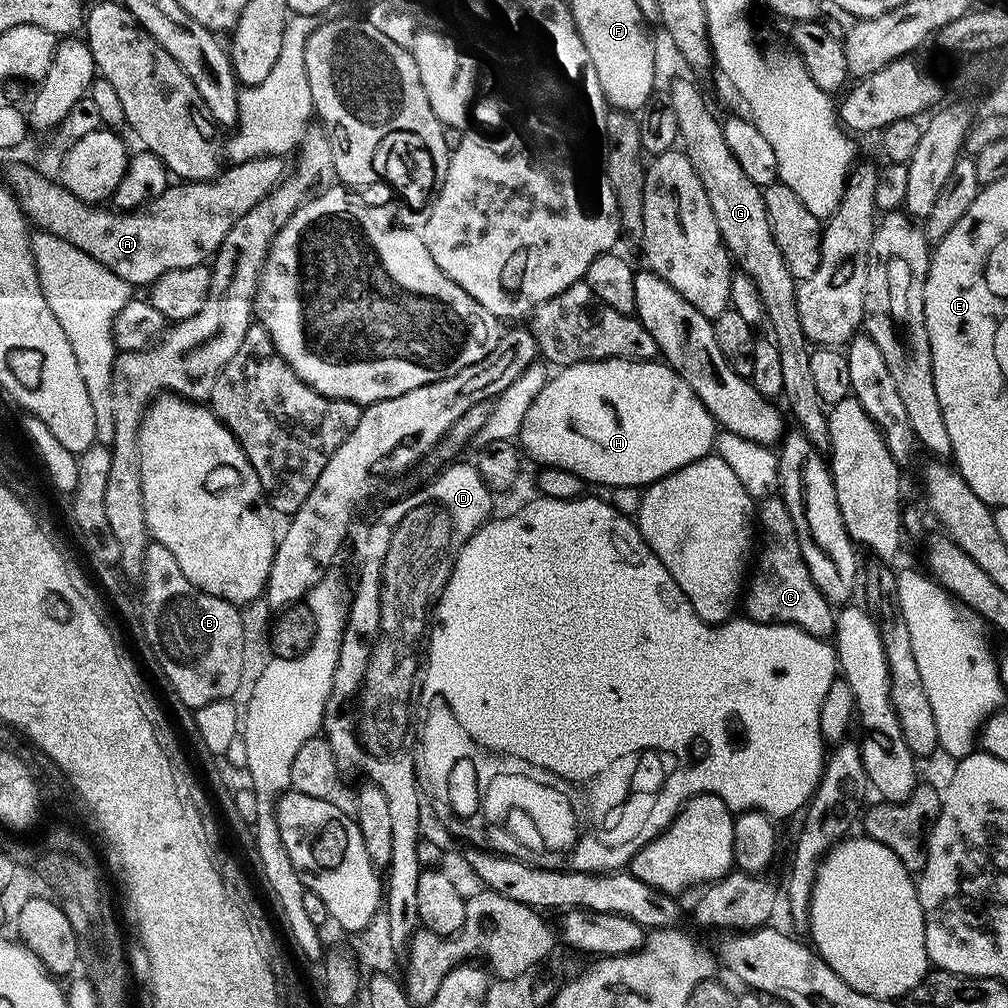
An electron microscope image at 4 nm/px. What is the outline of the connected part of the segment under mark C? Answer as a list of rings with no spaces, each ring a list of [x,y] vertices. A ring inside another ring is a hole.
[[[768,498],[759,505],[758,528],[762,539],[758,544],[754,571],[742,596],[743,611],[744,608],[748,611],[745,612],[747,619],[756,624],[791,624],[812,636],[835,637],[837,613],[818,590],[810,574],[810,566],[806,566],[806,558],[796,533],[796,517],[790,514],[784,499]]]

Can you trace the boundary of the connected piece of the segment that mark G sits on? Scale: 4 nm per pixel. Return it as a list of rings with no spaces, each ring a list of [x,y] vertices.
[[[689,79],[677,80],[668,90],[668,99],[678,117],[681,147],[710,198],[711,209],[714,210],[724,244],[736,259],[739,269],[758,286],[765,317],[772,328],[773,341],[782,356],[783,397],[798,422],[797,427],[821,454],[829,453],[832,439],[829,436],[828,416],[818,398],[814,378],[811,377],[812,352],[798,314],[797,281],[773,238],[763,191],[745,177],[740,161],[734,158],[725,140],[723,125],[716,120],[699,88],[690,83]]]

